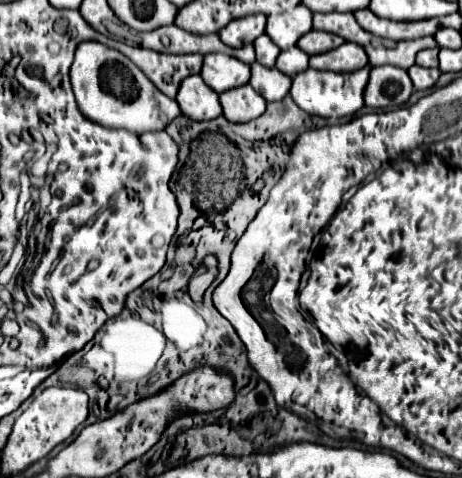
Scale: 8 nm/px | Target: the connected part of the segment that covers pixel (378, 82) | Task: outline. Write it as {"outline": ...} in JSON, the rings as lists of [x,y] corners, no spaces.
{"outline":[[[375,66],[369,72],[369,82],[363,92],[365,106],[387,108],[401,106],[409,100],[413,92],[413,82],[405,70],[397,66]]]}

